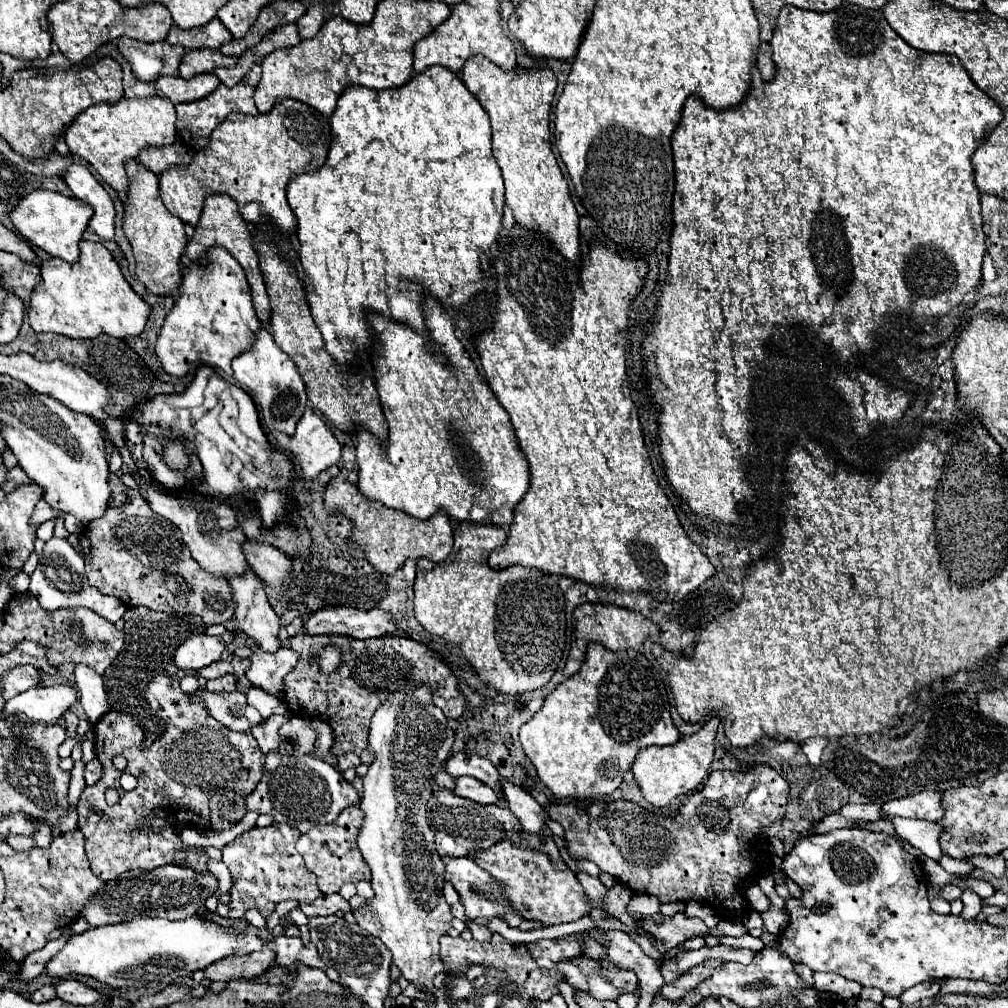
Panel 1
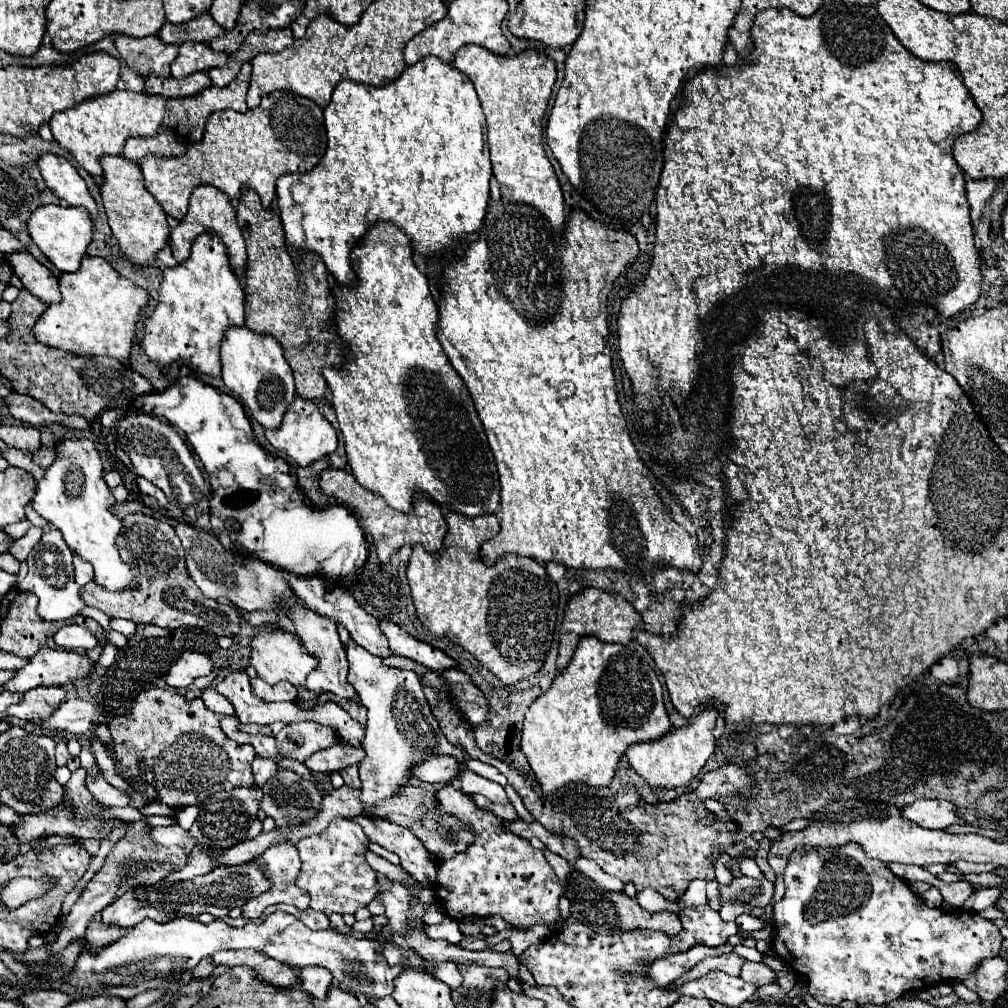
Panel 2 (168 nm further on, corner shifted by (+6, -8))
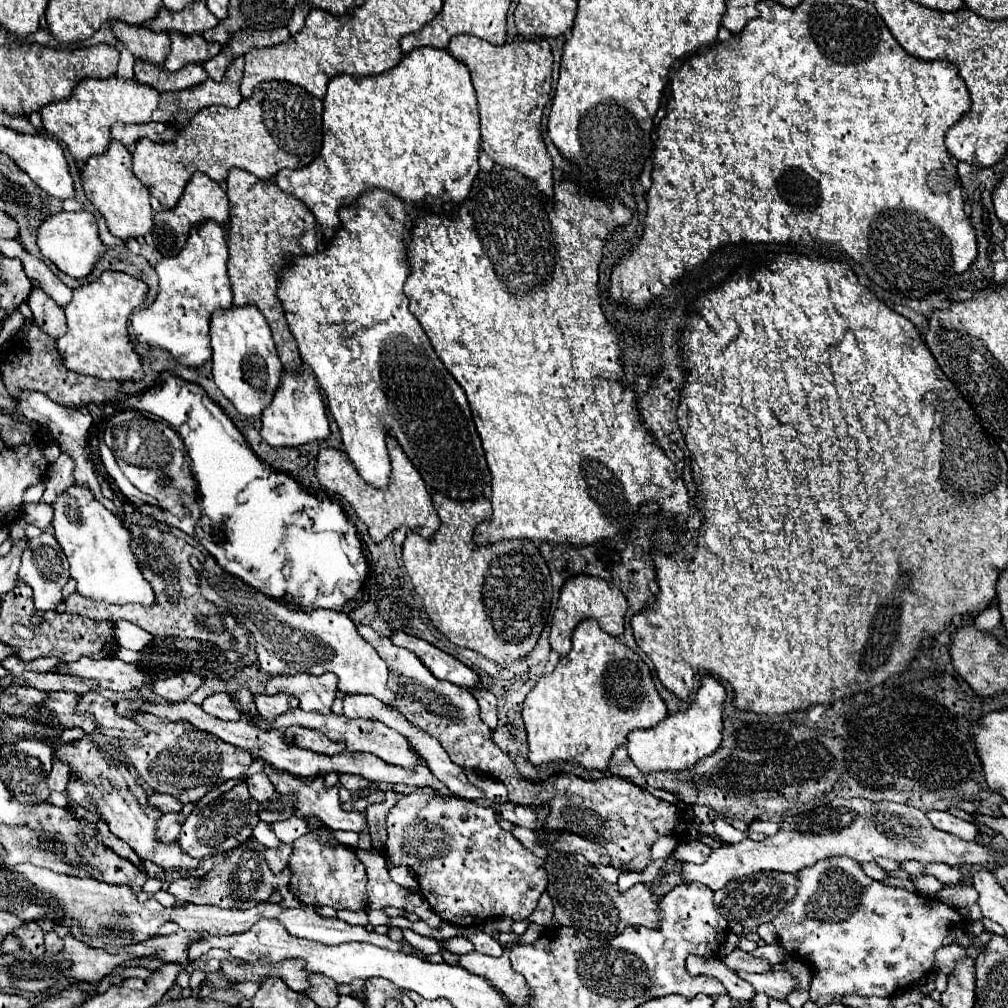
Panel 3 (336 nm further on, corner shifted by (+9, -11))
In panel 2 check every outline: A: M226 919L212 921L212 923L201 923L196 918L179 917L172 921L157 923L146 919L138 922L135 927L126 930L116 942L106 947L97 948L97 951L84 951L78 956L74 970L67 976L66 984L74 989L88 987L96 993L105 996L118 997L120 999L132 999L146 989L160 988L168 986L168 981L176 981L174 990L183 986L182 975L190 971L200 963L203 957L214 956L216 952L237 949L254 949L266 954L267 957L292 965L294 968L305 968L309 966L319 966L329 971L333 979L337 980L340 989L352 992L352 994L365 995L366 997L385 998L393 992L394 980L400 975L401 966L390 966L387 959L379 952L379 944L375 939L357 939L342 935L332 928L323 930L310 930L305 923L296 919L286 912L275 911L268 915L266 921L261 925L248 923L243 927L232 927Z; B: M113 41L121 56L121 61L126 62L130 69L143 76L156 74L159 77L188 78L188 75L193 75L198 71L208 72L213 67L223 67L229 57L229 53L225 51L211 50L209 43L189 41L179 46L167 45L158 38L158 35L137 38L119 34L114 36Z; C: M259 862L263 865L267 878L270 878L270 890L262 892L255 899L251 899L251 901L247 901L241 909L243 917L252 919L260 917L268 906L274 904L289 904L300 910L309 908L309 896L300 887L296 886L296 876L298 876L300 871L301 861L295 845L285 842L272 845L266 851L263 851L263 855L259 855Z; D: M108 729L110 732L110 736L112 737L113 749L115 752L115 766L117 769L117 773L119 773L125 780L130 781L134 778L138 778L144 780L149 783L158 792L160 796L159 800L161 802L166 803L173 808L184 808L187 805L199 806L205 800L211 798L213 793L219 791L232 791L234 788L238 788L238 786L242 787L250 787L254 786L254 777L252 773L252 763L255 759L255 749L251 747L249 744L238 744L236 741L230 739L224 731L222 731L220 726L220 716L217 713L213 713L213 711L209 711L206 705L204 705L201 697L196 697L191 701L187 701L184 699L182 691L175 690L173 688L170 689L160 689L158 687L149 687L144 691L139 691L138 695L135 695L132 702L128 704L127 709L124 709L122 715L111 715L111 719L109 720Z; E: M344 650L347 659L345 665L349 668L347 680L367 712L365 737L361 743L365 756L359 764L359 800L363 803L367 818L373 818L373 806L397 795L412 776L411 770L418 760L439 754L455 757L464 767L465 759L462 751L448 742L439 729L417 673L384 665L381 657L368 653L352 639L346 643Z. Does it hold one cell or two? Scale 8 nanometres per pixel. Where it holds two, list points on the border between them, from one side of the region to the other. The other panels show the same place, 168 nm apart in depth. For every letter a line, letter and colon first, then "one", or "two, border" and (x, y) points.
A: one
B: two, border (178, 46), (177, 54), (170, 64), (171, 75)
C: one
D: one
E: one

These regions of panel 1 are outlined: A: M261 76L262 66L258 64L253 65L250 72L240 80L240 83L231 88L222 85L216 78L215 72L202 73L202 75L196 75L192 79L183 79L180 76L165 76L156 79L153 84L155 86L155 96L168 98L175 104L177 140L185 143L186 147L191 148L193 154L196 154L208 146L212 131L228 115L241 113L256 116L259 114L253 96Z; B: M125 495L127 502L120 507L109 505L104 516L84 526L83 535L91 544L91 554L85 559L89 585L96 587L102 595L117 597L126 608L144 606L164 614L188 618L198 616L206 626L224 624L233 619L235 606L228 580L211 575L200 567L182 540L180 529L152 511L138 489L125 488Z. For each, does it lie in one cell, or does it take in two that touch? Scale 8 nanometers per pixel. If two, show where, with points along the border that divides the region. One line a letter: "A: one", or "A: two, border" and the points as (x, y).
A: two, border (221, 84), (197, 100), (177, 102), (175, 104)
B: one

